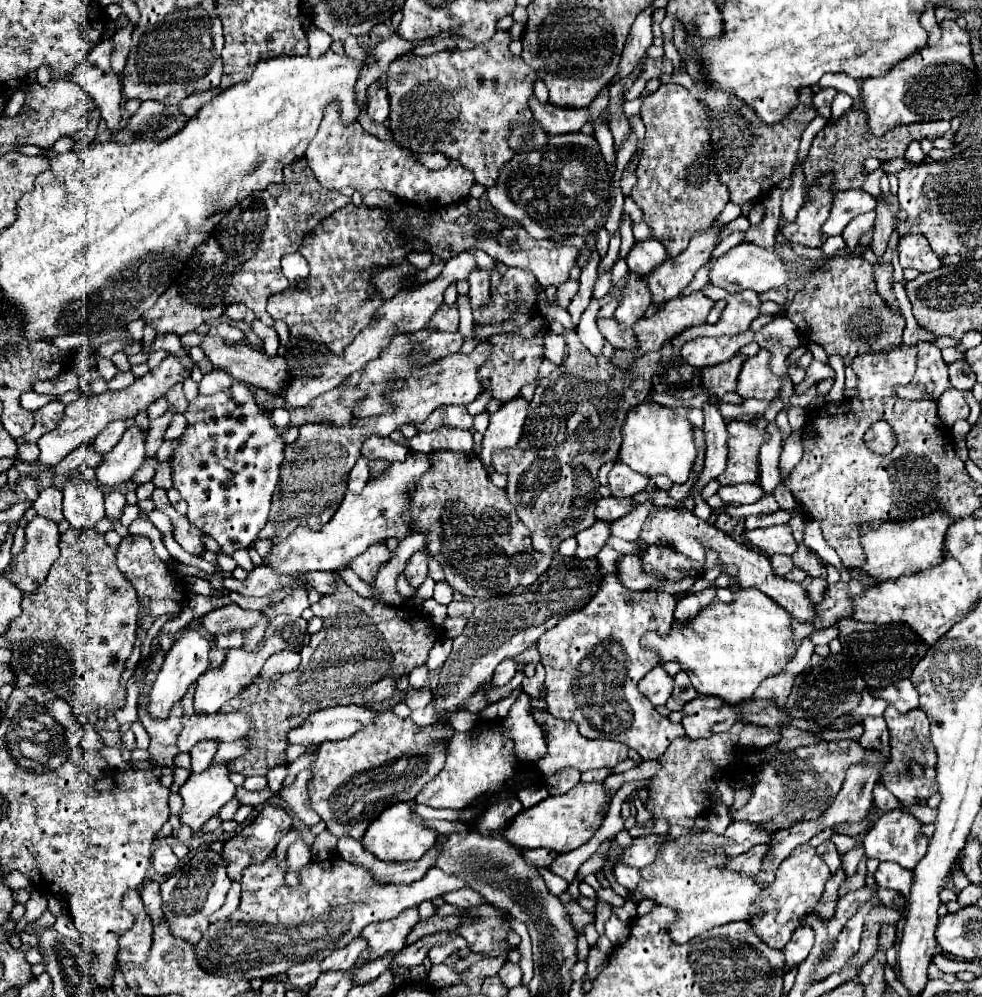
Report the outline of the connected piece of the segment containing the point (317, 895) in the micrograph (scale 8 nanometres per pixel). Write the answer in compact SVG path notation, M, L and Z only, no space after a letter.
M275 854L263 864L243 870L239 908L229 918L213 922L195 946L195 958L203 970L209 966L219 976L243 980L245 976L265 978L287 972L293 964L305 960L321 962L331 952L345 948L367 924L391 920L391 916L397 916L405 908L465 886L461 878L447 876L435 866L417 882L385 884L371 870L351 864L341 856L311 860L299 870L297 888L289 888L285 872L285 862L277 864Z

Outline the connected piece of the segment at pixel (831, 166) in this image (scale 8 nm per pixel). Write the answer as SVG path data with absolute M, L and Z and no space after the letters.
M849 110L845 112L835 124L827 124L813 140L811 150L807 160L803 162L803 174L805 174L805 200L807 200L807 188L815 184L815 180L823 172L835 172L835 192L839 190L849 190L849 188L861 188L865 182L863 174L863 162L865 158L879 158L881 162L891 160L891 158L901 158L903 152L907 150L909 142L913 140L923 140L923 138L939 138L949 132L949 122L925 122L925 124L903 124L895 126L891 132L883 136L873 136L869 134L869 126L865 120L863 110Z

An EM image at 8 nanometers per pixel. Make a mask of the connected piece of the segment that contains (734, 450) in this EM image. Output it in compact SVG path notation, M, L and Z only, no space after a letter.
M731 420L727 424L727 434L729 434L727 468L723 474L717 476L719 484L721 486L731 486L741 482L755 484L759 478L757 456L767 434L759 432L749 422L739 422L739 420Z

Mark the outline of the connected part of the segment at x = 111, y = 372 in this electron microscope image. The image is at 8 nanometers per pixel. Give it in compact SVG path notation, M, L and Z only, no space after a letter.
M97 358L97 368L99 368L99 374L105 378L105 380L111 380L119 370L117 366L109 360L109 358Z

